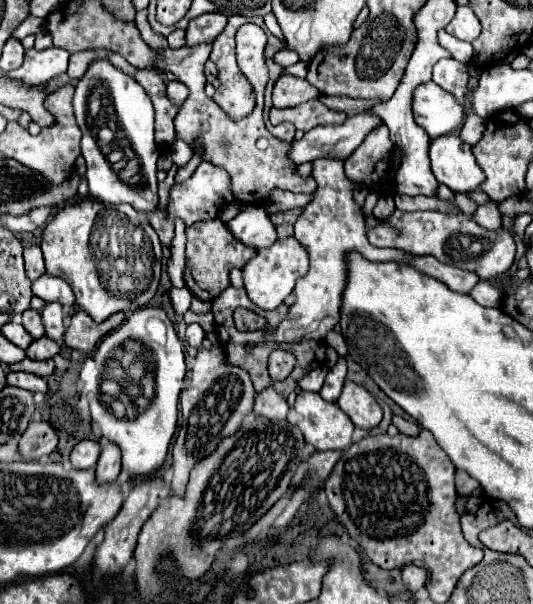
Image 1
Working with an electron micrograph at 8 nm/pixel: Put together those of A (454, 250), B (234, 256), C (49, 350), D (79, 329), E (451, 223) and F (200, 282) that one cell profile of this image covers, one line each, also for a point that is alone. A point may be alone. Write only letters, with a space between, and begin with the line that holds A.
A E
B F
C
D

